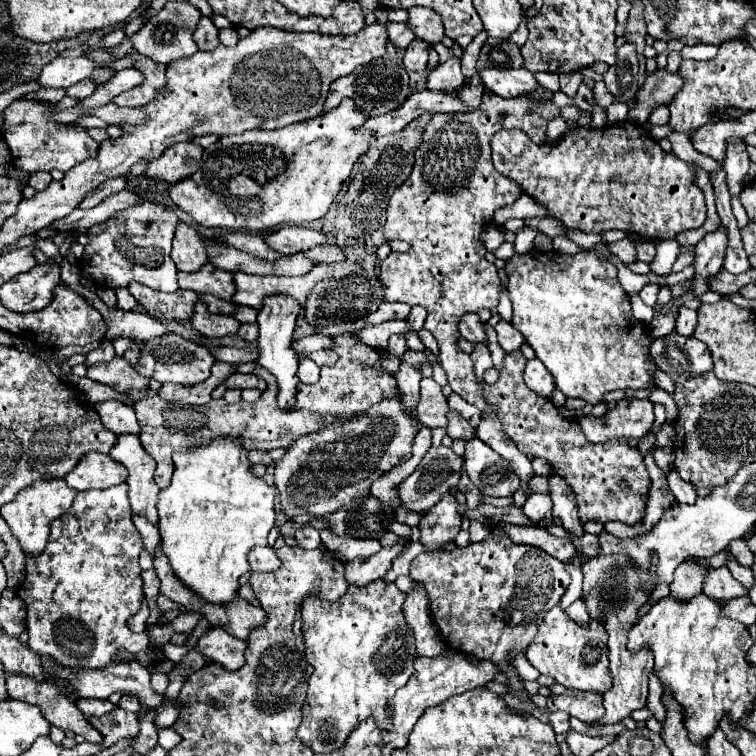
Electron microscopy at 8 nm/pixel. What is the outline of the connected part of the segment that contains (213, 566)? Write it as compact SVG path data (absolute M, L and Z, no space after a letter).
M215 437L211 443L189 449L187 453L173 453L175 473L169 483L159 493L159 531L163 539L163 553L167 555L175 575L203 599L223 605L231 601L237 591L237 579L249 571L247 553L251 547L267 545L267 535L275 525L273 499L275 489L265 483L263 477L251 473L253 463L239 437Z

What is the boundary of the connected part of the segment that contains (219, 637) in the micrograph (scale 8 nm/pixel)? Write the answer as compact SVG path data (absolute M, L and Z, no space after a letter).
M211 627L197 643L195 643L195 651L199 651L201 655L209 657L211 661L223 665L229 671L241 669L245 657L245 645L247 641L231 637L225 629L217 629Z

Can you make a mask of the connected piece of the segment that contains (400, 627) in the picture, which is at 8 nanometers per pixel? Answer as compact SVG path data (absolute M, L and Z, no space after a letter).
M383 579L371 581L365 587L349 587L343 597L335 603L319 599L315 595L303 601L303 639L305 639L305 657L313 665L313 675L309 677L309 691L303 707L303 721L297 729L299 739L305 741L313 753L327 753L339 749L353 729L367 717L373 717L380 729L391 730L392 721L387 713L389 697L395 695L397 687L403 687L413 675L415 637L403 615L405 593L401 593L395 583Z

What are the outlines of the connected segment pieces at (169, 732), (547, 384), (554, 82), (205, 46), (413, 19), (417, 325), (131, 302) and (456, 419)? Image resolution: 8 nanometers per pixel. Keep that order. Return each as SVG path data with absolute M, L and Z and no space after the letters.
M169 727L169 729L159 729L157 731L159 733L159 745L163 745L163 749L173 749L177 743L179 743L179 735L175 735L175 731L173 731L173 727Z
M539 359L527 361L525 383L527 383L529 389L533 389L537 395L541 395L545 399L549 399L555 391L555 379Z
M539 72L535 75L537 83L549 91L557 92L560 90L559 75L557 73Z
M203 17L193 32L193 39L201 51L209 51L219 45L217 33L219 33L219 29L213 25L211 17Z
M415 7L415 9L409 9L409 21L407 25L411 27L411 31L429 41L429 43L439 43L445 35L443 35L443 21L441 17L427 9L427 7Z
M413 307L411 315L407 317L407 321L411 323L413 331L419 331L423 327L423 323L425 323L425 317L427 317L427 311L423 307Z
M115 289L115 295L117 295L117 307L119 307L119 309L131 311L131 309L137 305L135 297L133 297L127 289Z
M449 411L447 413L447 419L449 419L449 427L447 427L447 435L455 441L455 439L461 439L461 441L471 441L475 437L475 429L459 415L459 413L453 413Z

